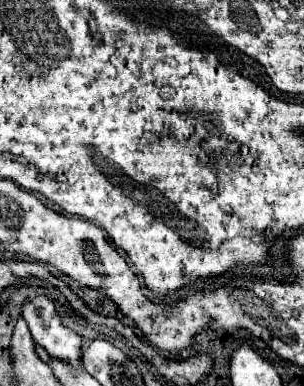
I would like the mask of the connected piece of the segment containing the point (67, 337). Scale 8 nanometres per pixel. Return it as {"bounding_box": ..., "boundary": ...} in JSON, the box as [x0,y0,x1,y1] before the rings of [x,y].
{"bounding_box":[21,293,81,365],"boundary":[[[45,293],[35,295],[21,307],[31,337],[47,349],[49,355],[69,361],[71,365],[81,365],[81,337],[63,325],[63,319]]]}

